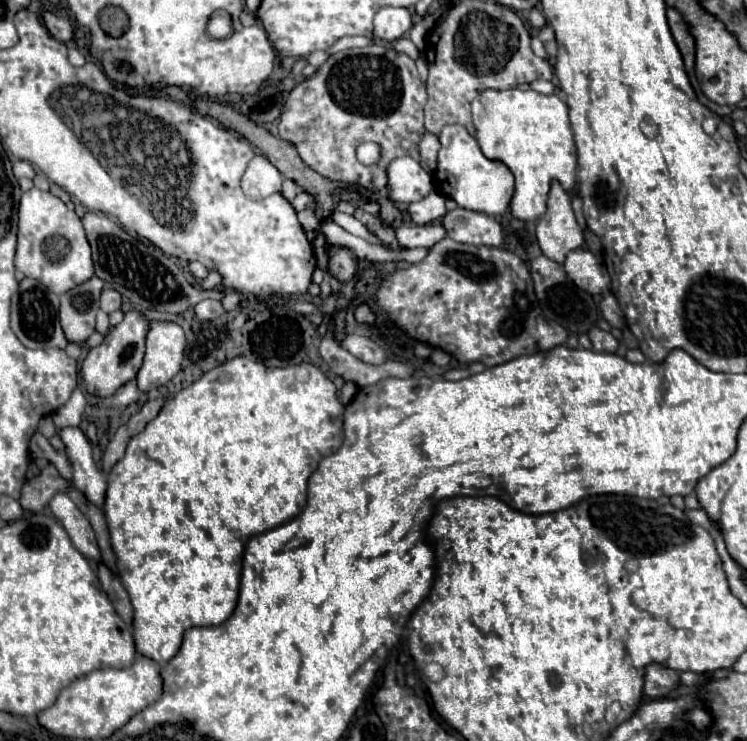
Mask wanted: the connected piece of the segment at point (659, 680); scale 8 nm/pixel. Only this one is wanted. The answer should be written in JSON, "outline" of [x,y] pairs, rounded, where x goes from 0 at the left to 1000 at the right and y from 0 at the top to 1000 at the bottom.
{"outline":[[[869,896],[866,910],[863,910],[863,937],[869,942],[888,942],[898,931],[909,926],[909,910],[898,901],[882,899],[882,896]]]}

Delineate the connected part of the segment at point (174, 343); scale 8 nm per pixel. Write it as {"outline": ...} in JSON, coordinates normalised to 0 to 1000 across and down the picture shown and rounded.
{"outline":[[[202,435],[197,451],[197,475],[183,505],[183,521],[191,529],[224,518],[240,499],[248,475],[248,451],[240,437]]]}

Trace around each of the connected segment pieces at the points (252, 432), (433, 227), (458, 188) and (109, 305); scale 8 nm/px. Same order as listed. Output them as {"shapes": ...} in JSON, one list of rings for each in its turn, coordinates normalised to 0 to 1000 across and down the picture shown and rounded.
{"shapes":[[[[317,480],[304,486],[301,491],[280,499],[253,524],[245,524],[229,540],[221,543],[213,561],[197,572],[197,578],[175,591],[170,610],[162,623],[154,626],[154,634],[146,640],[146,659],[141,672],[141,699],[149,718],[149,734],[157,748],[157,764],[165,791],[170,794],[181,834],[178,834],[178,858],[183,880],[207,891],[226,893],[242,874],[245,856],[250,845],[293,845],[299,842],[315,823],[320,807],[320,783],[323,783],[323,750],[328,734],[339,721],[349,721],[365,715],[384,702],[395,699],[411,680],[411,648],[416,642],[416,607],[427,607],[430,615],[451,610],[459,599],[459,553],[462,548],[451,537],[448,518],[419,491],[403,489],[384,497],[357,497],[349,489],[339,489],[328,480]]],[[[588,300],[580,302],[539,302],[529,310],[531,327],[537,335],[574,335],[598,318],[596,308]]],[[[617,167],[596,170],[588,181],[588,211],[580,248],[596,267],[609,270],[617,281],[647,286],[652,291],[671,291],[687,267],[687,235],[673,219],[663,219],[647,211],[639,189]]],[[[141,389],[138,397],[135,397],[135,418],[149,424],[149,421],[154,421],[159,416],[162,416],[162,397],[157,391],[151,391],[151,389]]]]}

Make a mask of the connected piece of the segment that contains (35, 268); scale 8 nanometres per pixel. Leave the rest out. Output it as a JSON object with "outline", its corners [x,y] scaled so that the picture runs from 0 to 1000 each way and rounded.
{"outline":[[[50,254],[31,259],[24,278],[23,305],[20,362],[36,375],[55,378],[55,383],[74,397],[87,397],[124,372],[122,335],[114,321],[108,294],[98,283],[90,283],[90,278],[68,259]]]}

